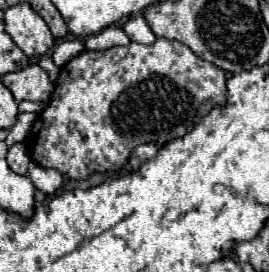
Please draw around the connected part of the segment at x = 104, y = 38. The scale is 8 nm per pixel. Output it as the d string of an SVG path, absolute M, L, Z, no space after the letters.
M109 26L105 30L101 30L99 34L95 36L89 36L85 38L85 50L107 50L107 48L113 48L113 46L125 46L129 44L129 36L125 34L123 28L119 26Z

